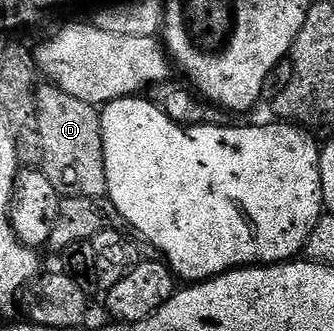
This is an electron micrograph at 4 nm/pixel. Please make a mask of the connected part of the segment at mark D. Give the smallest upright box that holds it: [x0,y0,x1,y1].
[36,85,106,199]

